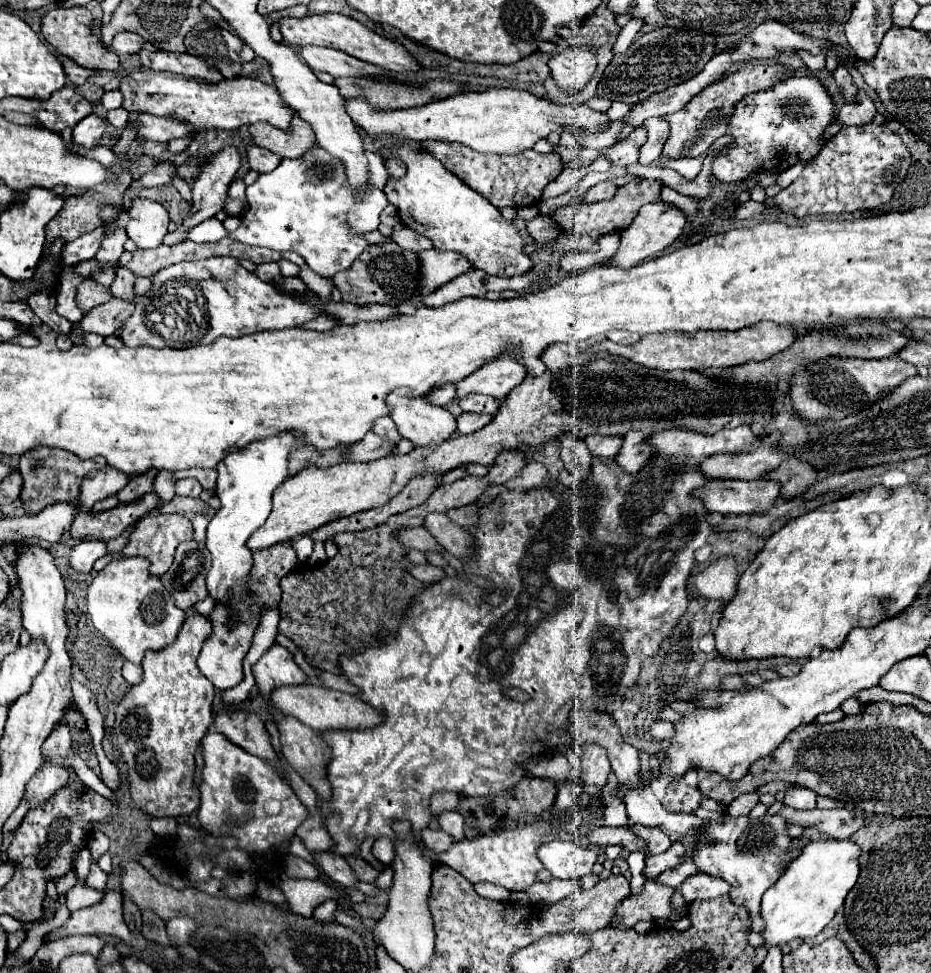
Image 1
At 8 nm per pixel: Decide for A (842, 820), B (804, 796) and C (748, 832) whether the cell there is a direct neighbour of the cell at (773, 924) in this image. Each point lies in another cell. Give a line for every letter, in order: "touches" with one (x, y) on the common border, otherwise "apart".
A: touches (839, 839)
B: apart
C: touches (770, 886)

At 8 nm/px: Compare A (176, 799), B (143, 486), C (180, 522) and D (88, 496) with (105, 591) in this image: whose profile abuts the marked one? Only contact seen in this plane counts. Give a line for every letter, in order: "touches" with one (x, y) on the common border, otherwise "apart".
A: touches (168, 644)
B: apart
C: touches (148, 563)
D: apart

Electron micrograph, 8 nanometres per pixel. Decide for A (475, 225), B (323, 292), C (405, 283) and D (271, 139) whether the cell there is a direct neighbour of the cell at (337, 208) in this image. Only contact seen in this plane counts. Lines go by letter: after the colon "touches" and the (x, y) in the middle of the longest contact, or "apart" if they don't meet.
A: touches (385, 196)
B: touches (306, 263)
C: touches (351, 263)
D: touches (300, 157)

